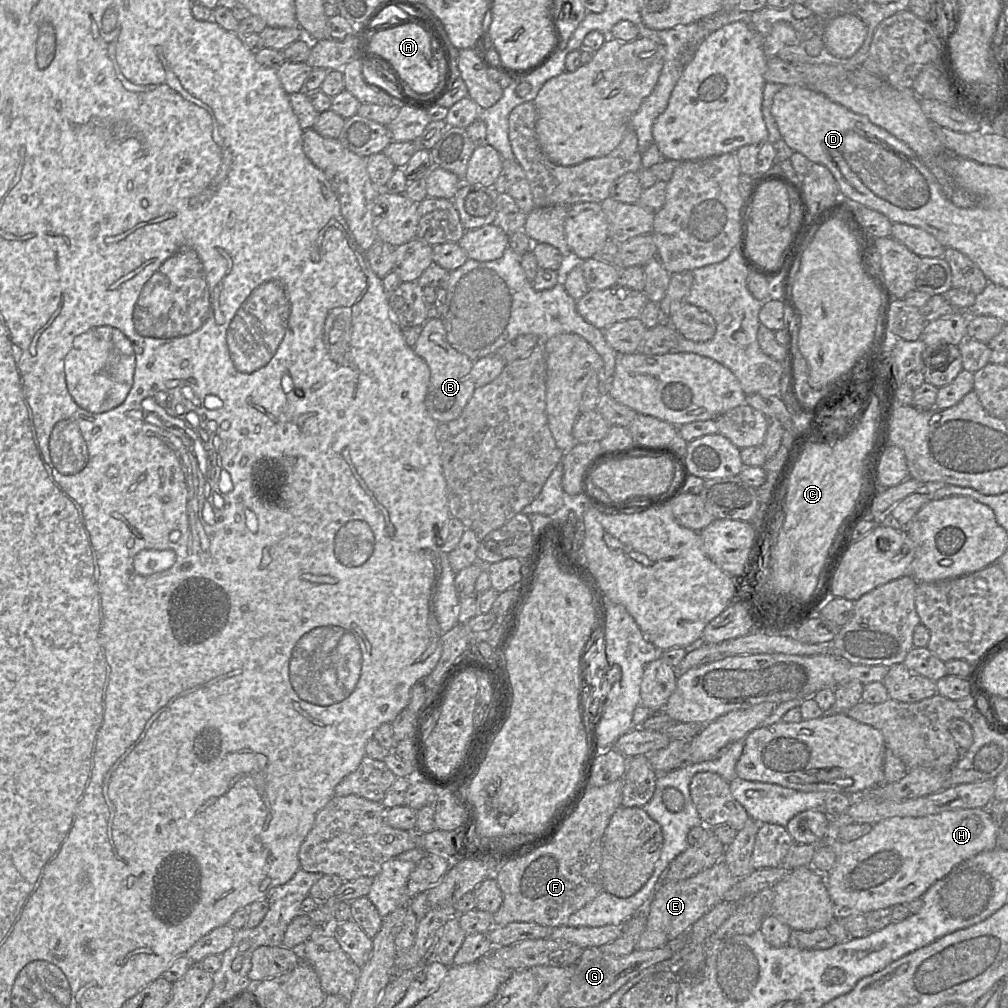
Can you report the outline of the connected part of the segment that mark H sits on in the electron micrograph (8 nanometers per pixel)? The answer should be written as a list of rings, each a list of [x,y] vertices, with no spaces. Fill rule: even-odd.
[[[969,808],[944,811],[938,814],[924,817],[892,817],[882,820],[873,825],[871,831],[866,835],[850,842],[833,842],[836,853],[836,861],[833,867],[824,874],[826,886],[830,898],[836,907],[836,918],[842,918],[849,914],[867,914],[871,911],[906,904],[914,899],[920,898],[936,881],[944,878],[951,870],[961,862],[977,855],[980,852],[997,848],[996,824],[987,808]]]

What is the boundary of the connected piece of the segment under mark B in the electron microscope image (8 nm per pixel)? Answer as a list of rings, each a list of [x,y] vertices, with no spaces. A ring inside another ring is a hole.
[[[440,317],[426,320],[413,349],[430,369],[430,382],[425,397],[428,414],[438,423],[458,418],[476,389],[470,374],[474,361],[450,345]]]

